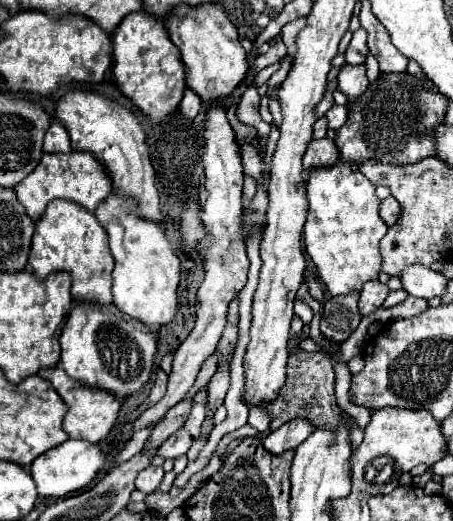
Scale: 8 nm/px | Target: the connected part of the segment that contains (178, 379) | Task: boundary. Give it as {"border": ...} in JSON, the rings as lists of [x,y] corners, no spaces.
{"border":[[[219,101],[209,103],[205,111],[205,133],[203,133],[203,143],[205,143],[205,153],[203,153],[203,167],[205,167],[205,189],[207,189],[207,201],[203,205],[203,225],[207,231],[211,231],[211,237],[207,243],[201,245],[201,255],[205,259],[205,281],[197,291],[197,301],[201,303],[197,309],[197,321],[191,331],[191,335],[179,345],[175,359],[173,359],[173,369],[169,373],[169,383],[165,397],[145,409],[133,425],[133,431],[141,431],[149,425],[155,425],[157,421],[163,419],[163,415],[177,405],[187,391],[193,387],[195,377],[203,365],[203,361],[215,351],[219,337],[225,329],[227,323],[227,305],[229,301],[245,287],[247,283],[247,267],[249,259],[245,253],[245,239],[243,239],[243,229],[241,229],[241,189],[243,189],[243,165],[239,159],[239,145],[235,141],[235,133],[229,125],[229,119],[225,115],[225,109]]]}

